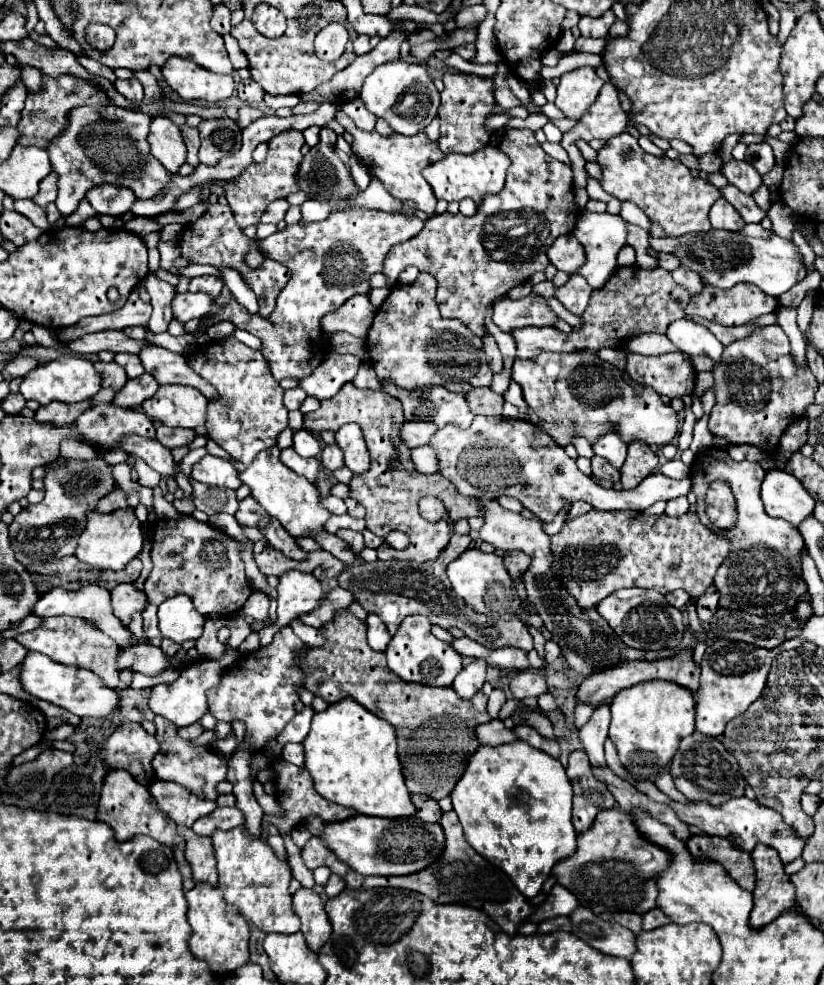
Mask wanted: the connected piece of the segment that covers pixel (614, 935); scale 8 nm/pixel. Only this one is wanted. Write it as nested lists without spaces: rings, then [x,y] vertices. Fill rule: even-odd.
[[[575,908],[569,920],[573,926],[571,932],[577,938],[607,956],[631,958],[635,952],[635,934],[631,930],[613,922],[605,922],[587,908]]]

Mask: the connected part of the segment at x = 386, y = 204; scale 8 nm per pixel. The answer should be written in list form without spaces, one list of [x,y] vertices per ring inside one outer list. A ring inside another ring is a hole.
[[[371,174],[371,180],[369,188],[365,192],[355,192],[351,202],[357,204],[357,206],[363,206],[363,208],[375,208],[375,210],[385,210],[385,212],[391,212],[391,214],[397,214],[401,212],[403,208],[403,202],[393,198],[391,194],[385,192],[383,184],[379,184],[379,180],[375,180],[375,176]]]

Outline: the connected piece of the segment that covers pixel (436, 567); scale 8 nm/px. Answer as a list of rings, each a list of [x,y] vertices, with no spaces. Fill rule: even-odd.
[[[453,532],[447,548],[433,562],[425,562],[425,564],[411,564],[411,562],[403,562],[403,560],[391,560],[391,562],[375,560],[371,564],[353,564],[339,574],[339,586],[351,590],[353,598],[369,614],[375,612],[381,616],[381,612],[387,604],[395,604],[397,614],[393,614],[393,618],[385,620],[385,626],[391,634],[397,632],[397,628],[405,616],[423,614],[433,624],[437,624],[445,630],[449,630],[453,626],[463,630],[463,634],[467,638],[479,642],[481,646],[485,646],[489,650],[513,646],[513,648],[521,648],[521,650],[529,652],[533,648],[533,638],[531,638],[527,626],[519,618],[511,618],[511,620],[487,618],[485,614],[477,614],[475,610],[471,610],[459,596],[455,596],[455,592],[447,580],[445,568],[449,566],[449,562],[453,562],[457,556],[461,556],[465,550],[469,550],[471,542],[473,540],[469,536],[457,536]]]

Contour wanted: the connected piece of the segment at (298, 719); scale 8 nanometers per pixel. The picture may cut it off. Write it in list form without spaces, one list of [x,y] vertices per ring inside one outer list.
[[[305,706],[301,712],[295,714],[295,720],[291,720],[289,726],[277,736],[277,742],[281,744],[281,748],[289,742],[303,742],[305,740],[309,726],[311,726],[311,716],[313,716],[311,706]]]

